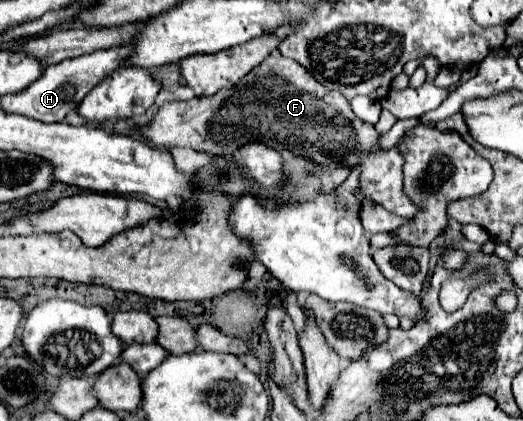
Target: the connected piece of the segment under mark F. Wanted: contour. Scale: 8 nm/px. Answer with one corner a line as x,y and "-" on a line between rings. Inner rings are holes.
271,54
263,64
265,70
249,72
237,88
207,98
191,98
189,102
163,104
153,120
147,126
139,126
137,132
159,148
189,146
207,154
231,154
247,142
261,142
277,152
287,150
327,166
361,164
361,192
389,212
411,218
415,206
403,196
403,158
397,148
373,152
371,148
379,138
375,128
351,112
347,98
323,88
323,84
295,60

